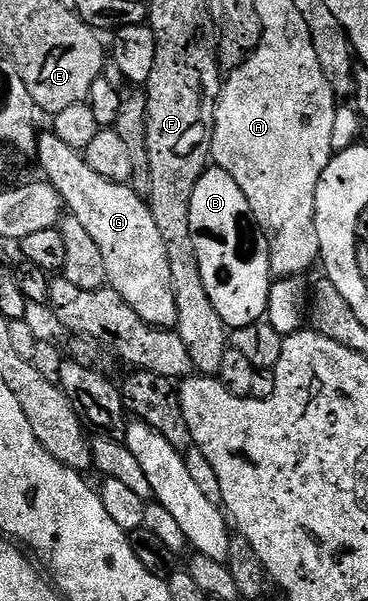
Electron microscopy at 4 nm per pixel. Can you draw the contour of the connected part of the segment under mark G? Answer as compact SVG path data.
M42 133L38 137L38 149L36 160L42 166L45 182L58 190L65 210L74 215L84 229L88 229L92 241L100 249L100 257L104 257L104 269L106 270L106 282L113 287L116 293L150 327L164 327L167 329L177 328L178 314L176 313L176 297L172 289L172 269L168 269L168 252L164 249L164 241L160 238L160 233L156 229L156 221L152 221L150 204L133 186L125 183L113 183L100 173L95 173L86 163L85 158L79 152L74 151L60 137L53 133Z

